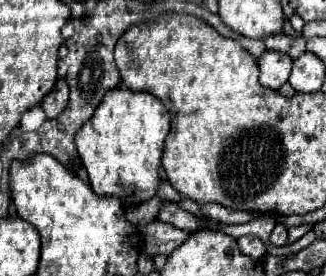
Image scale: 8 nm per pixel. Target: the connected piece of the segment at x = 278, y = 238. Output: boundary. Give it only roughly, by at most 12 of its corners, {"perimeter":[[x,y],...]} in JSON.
{"perimeter":[[277,223],[269,243],[281,247],[287,241],[287,229]]}

